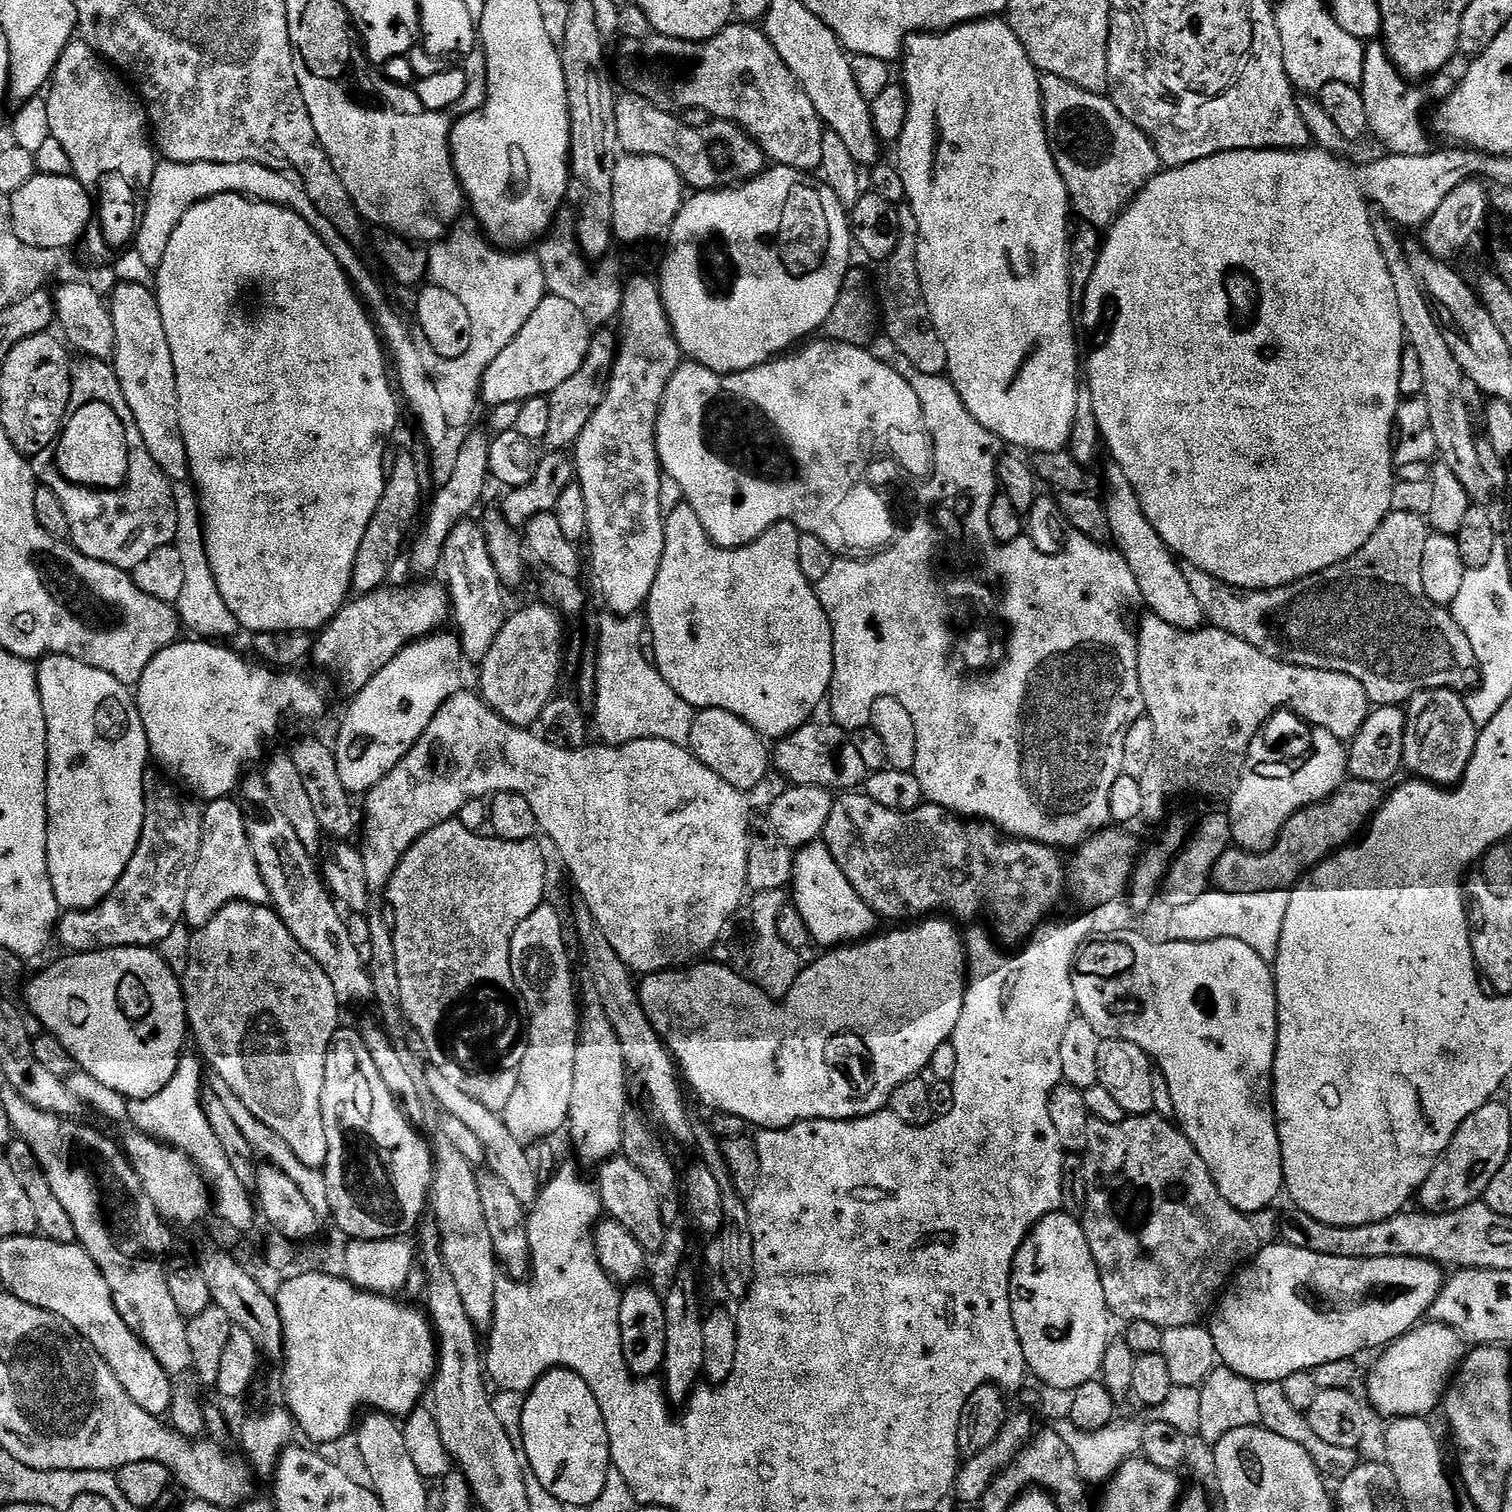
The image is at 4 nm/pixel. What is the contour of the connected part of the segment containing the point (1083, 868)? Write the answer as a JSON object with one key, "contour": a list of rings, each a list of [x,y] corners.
{"contour":[[[1109,826],[1093,831],[1092,835],[1075,849],[1072,861],[1068,864],[1068,892],[1081,904],[1081,909],[1100,908],[1112,904],[1130,888],[1133,868],[1138,859],[1136,840],[1127,836],[1120,826]]]}

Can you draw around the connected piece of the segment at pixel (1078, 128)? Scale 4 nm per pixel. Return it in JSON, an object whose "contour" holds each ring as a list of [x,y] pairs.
{"contour":[[[1041,75],[1040,104],[1044,108],[1048,145],[1068,191],[1071,211],[1075,215],[1077,212],[1086,223],[1103,229],[1161,171],[1150,138],[1131,124],[1107,95],[1087,92],[1057,76]]]}

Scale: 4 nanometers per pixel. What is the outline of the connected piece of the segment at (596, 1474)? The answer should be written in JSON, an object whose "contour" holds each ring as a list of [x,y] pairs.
{"contour":[[[559,1367],[545,1372],[523,1399],[519,1443],[522,1445],[522,1456],[527,1467],[558,1502],[572,1510],[587,1509],[602,1494],[606,1472],[612,1467],[610,1438],[606,1434],[606,1422],[602,1422],[602,1410],[598,1410],[598,1398],[594,1398],[590,1386],[582,1382],[578,1374],[574,1374],[569,1368]]]}

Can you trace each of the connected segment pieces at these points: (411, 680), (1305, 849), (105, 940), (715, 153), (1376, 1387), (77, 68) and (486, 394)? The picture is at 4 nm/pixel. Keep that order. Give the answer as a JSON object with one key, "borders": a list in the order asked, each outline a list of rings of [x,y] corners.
{"borders":[[[[433,634],[408,645],[382,670],[378,670],[378,674],[374,674],[374,678],[366,682],[364,689],[351,697],[352,705],[340,724],[340,733],[336,736],[336,744],[334,743],[339,777],[348,793],[367,794],[375,784],[382,782],[382,778],[386,778],[386,774],[390,774],[390,770],[394,770],[394,766],[398,766],[398,762],[406,758],[418,738],[422,738],[426,726],[430,726],[440,707],[453,694],[461,691],[460,663],[465,663],[466,660],[464,650],[455,635],[444,635]]],[[[1345,779],[1339,790],[1326,797],[1323,804],[1311,804],[1290,817],[1282,826],[1280,835],[1271,848],[1263,852],[1245,852],[1242,848],[1229,847],[1228,851],[1223,852],[1214,862],[1210,877],[1211,887],[1226,894],[1291,890],[1327,856],[1351,845],[1381,803],[1381,785]]],[[[152,771],[144,774],[144,825],[134,858],[130,858],[130,866],[126,866],[122,878],[102,903],[93,908],[65,911],[54,929],[58,944],[60,940],[61,946],[68,948],[64,950],[69,953],[99,952],[106,948],[152,948],[170,939],[172,931],[181,927],[190,874],[194,874],[194,862],[198,862],[198,850],[202,846],[204,813],[201,805],[185,795],[171,779],[165,778],[159,771]]],[[[631,90],[624,93],[616,100],[616,128],[614,124],[614,140],[624,147],[623,151],[629,156],[657,156],[666,158],[678,170],[689,189],[701,192],[711,192],[718,188],[730,188],[752,180],[760,175],[766,168],[766,157],[759,144],[736,124],[728,120],[712,118],[704,126],[686,126],[680,121],[679,115],[651,104],[646,98]]],[[[1421,1322],[1387,1345],[1368,1372],[1367,1403],[1387,1418],[1427,1417],[1441,1407],[1442,1397],[1465,1355],[1466,1345],[1450,1326]]],[[[73,39],[66,46],[56,71],[52,73],[50,91],[47,93],[50,136],[62,144],[72,163],[75,179],[92,197],[95,192],[116,192],[124,194],[134,186],[147,186],[152,183],[158,163],[158,152],[150,135],[150,121],[147,107],[135,91],[124,85],[125,77],[115,67],[109,66],[84,39]]],[[[549,293],[531,314],[530,319],[514,338],[510,346],[506,346],[494,362],[487,367],[480,385],[481,401],[487,407],[493,408],[505,405],[506,402],[524,403],[530,397],[547,396],[562,386],[568,378],[578,372],[585,361],[586,351],[592,337],[591,326],[586,322],[584,315],[573,303]]]]}

